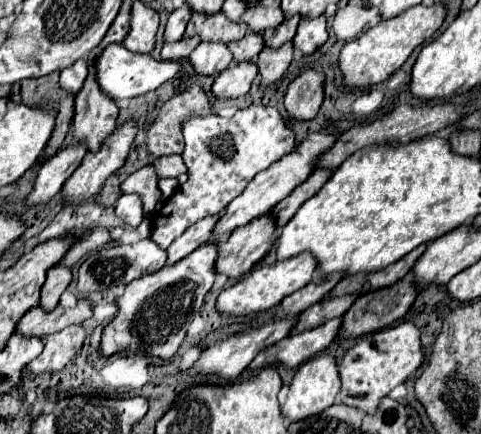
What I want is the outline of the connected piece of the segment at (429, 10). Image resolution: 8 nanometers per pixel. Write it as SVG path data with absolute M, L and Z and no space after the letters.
M414 5L402 11L398 17L380 21L378 25L370 27L366 33L356 37L354 41L348 41L340 51L340 69L346 85L364 87L386 81L396 69L402 67L402 63L420 43L430 39L434 31L440 29L444 19L446 19L446 5L428 5L428 7Z

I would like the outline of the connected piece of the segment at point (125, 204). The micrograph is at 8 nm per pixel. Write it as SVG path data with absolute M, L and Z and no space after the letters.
M122 195L116 201L116 215L132 227L138 227L144 219L144 205L140 195Z

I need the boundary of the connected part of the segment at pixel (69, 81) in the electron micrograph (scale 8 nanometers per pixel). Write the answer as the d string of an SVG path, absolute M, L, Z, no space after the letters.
M78 59L78 63L66 67L66 71L60 73L60 85L62 85L66 91L74 91L74 95L76 95L76 93L78 93L78 87L82 87L86 75L88 75L86 59Z

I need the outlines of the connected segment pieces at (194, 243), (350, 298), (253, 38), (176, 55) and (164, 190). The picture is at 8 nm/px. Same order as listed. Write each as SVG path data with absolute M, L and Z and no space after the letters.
M222 213L220 215L208 215L200 221L196 221L194 227L188 227L178 239L174 239L174 243L166 249L168 251L168 263L166 265L180 261L188 253L192 253L196 247L204 245L212 237L212 231L214 231L220 217L222 217Z
M342 295L342 297L324 299L322 303L312 305L310 309L306 309L306 311L300 313L298 325L294 327L294 331L290 335L296 335L296 333L306 331L306 329L312 329L312 327L318 327L318 325L326 323L328 319L334 319L334 317L344 315L352 307L352 303L356 299L358 299L358 295Z
M248 31L240 41L230 43L234 61L252 61L258 57L262 47L264 47L264 37L262 33L254 33L254 31Z
M190 37L190 39L180 39L180 41L174 41L174 43L166 43L162 47L162 59L170 61L170 59L186 59L192 49L200 43L200 37Z
M176 178L160 179L158 182L158 187L165 199L169 199L174 194L174 191L176 191L178 186L179 183Z

